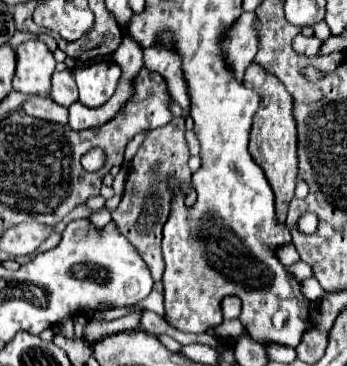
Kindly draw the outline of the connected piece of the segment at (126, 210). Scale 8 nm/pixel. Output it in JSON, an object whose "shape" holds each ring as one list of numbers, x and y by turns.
{"shape":[[172,118,166,126,150,130,144,144,140,146,140,150,132,160,132,170,126,178,124,196,118,208,112,212,114,224,128,238,128,242,138,250,138,254,142,254,144,262,152,272,154,282,160,282,164,272,160,242,162,242,162,226,170,214,170,198,172,198,166,186,166,176,176,174,186,188,186,184,190,182,188,158,190,158,190,152,184,138,184,118]]}

